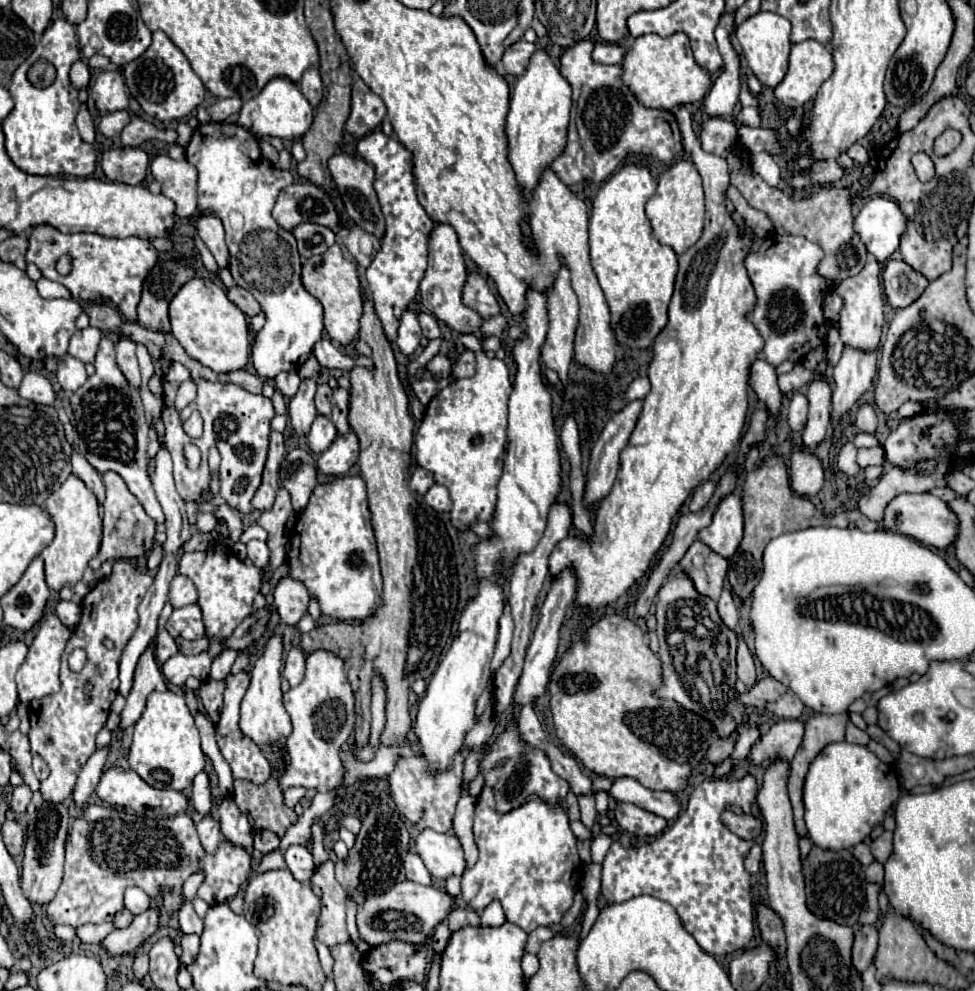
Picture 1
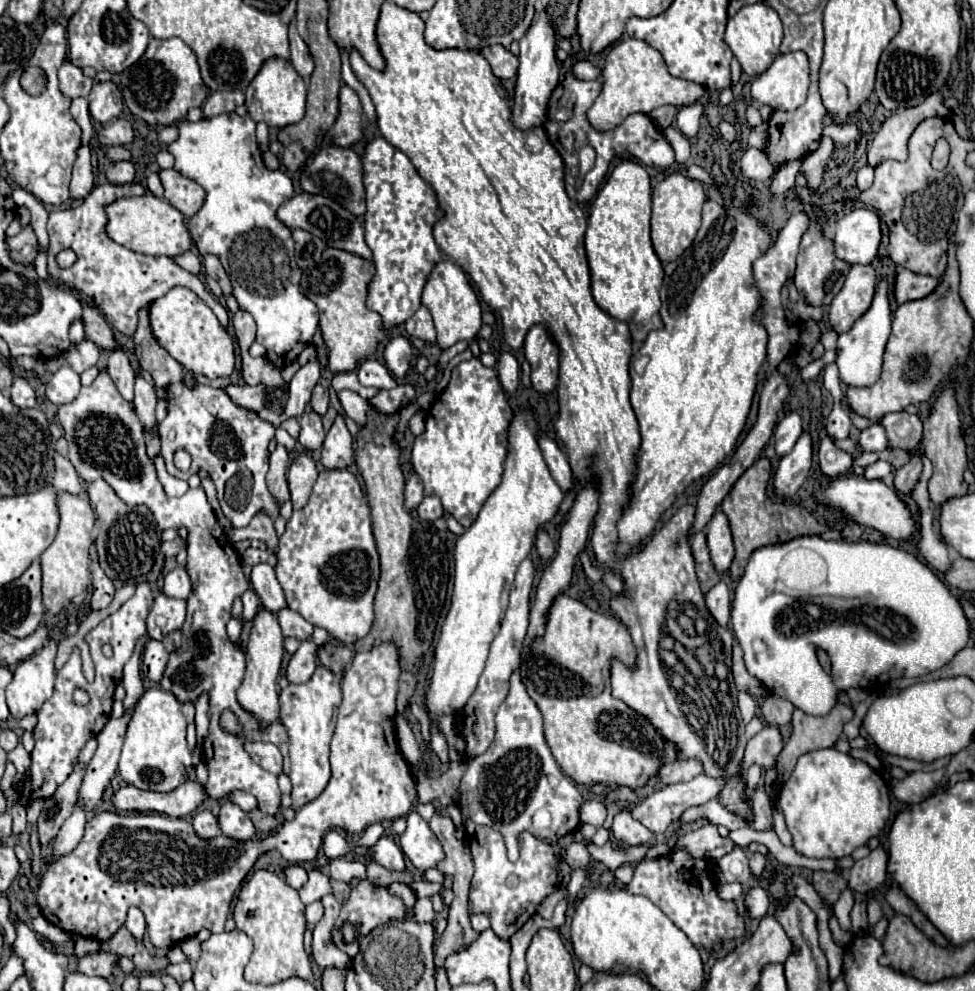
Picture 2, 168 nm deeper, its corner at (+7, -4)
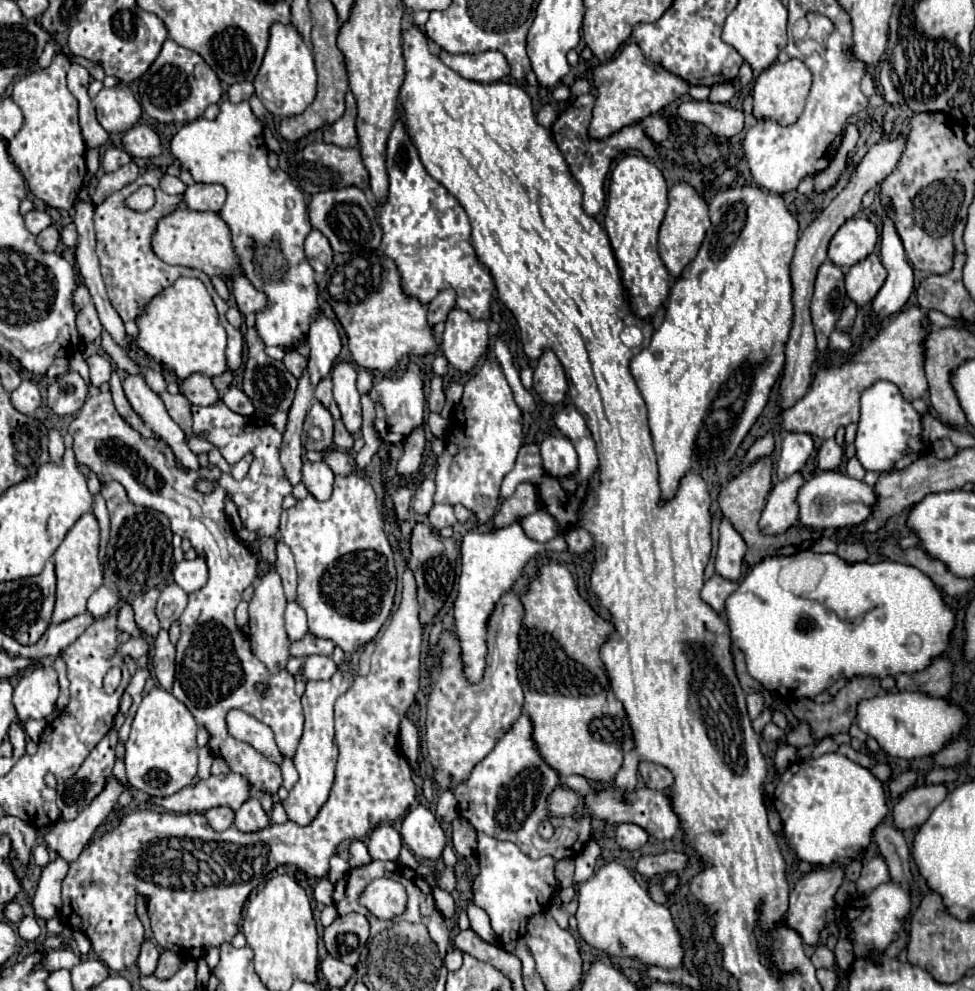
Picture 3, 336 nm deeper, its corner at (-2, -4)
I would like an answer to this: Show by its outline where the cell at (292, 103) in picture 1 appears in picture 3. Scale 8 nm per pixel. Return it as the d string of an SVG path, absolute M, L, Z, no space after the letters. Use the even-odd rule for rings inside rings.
M272 24L270 42L264 54L264 62L254 78L256 96L264 108L274 116L294 116L304 112L304 108L316 96L316 68L310 48L300 38L298 30L292 24Z

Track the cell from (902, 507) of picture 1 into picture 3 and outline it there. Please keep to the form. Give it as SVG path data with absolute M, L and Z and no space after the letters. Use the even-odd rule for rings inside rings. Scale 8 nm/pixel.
M828 470L814 474L810 480L806 480L796 496L798 502L798 522L810 530L826 530L826 528L844 528L864 522L872 506L876 502L874 488L864 484L862 480L854 480L846 474L840 474L838 470Z

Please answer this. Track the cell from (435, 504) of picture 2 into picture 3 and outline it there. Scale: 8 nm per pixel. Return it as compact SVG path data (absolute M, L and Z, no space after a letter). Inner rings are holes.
M434 504L432 510L428 512L428 520L436 530L456 524L456 516L454 516L454 510L450 504Z

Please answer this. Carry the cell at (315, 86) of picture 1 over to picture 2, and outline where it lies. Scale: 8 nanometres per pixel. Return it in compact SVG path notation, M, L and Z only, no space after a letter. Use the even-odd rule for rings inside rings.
M291 22L291 26L289 26L289 44L291 44L291 64L293 64L293 68L297 70L297 74L303 80L309 80L313 70L315 70L315 62L313 62L313 58L309 54L307 44L297 34L295 22Z

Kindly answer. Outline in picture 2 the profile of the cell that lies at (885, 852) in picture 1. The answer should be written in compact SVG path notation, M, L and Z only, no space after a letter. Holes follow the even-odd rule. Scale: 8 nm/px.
M879 846L869 856L855 862L849 874L849 888L855 892L869 892L879 888L887 880L887 852Z

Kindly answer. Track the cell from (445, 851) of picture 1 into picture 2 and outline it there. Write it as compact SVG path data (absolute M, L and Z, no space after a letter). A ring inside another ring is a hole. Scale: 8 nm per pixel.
M411 812L407 816L407 830L399 836L399 846L413 862L413 866L421 872L437 868L437 864L445 858L441 842L417 812Z

